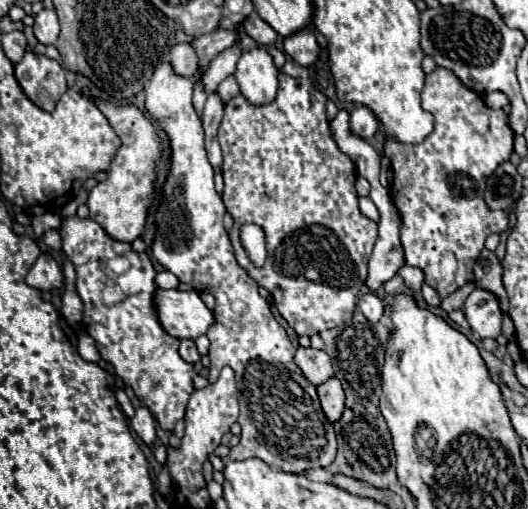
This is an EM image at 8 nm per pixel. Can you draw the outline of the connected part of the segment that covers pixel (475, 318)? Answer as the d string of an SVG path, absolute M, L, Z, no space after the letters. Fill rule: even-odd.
M476 287L466 303L464 303L464 315L472 327L472 331L480 337L498 337L500 335L500 321L502 321L502 309L498 303L498 297L494 293L488 293L486 289Z

